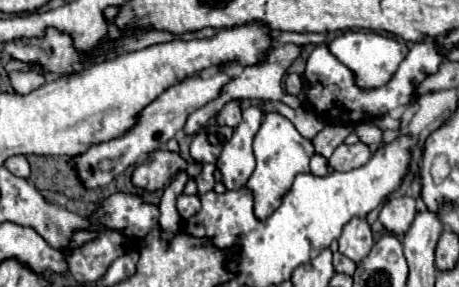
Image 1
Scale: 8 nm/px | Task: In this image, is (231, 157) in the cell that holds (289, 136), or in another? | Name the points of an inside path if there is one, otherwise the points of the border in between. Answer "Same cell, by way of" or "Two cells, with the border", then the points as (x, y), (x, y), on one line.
Two cells, with the border (245, 187), (248, 178), (250, 178), (255, 168), (253, 141), (262, 125), (264, 113)

